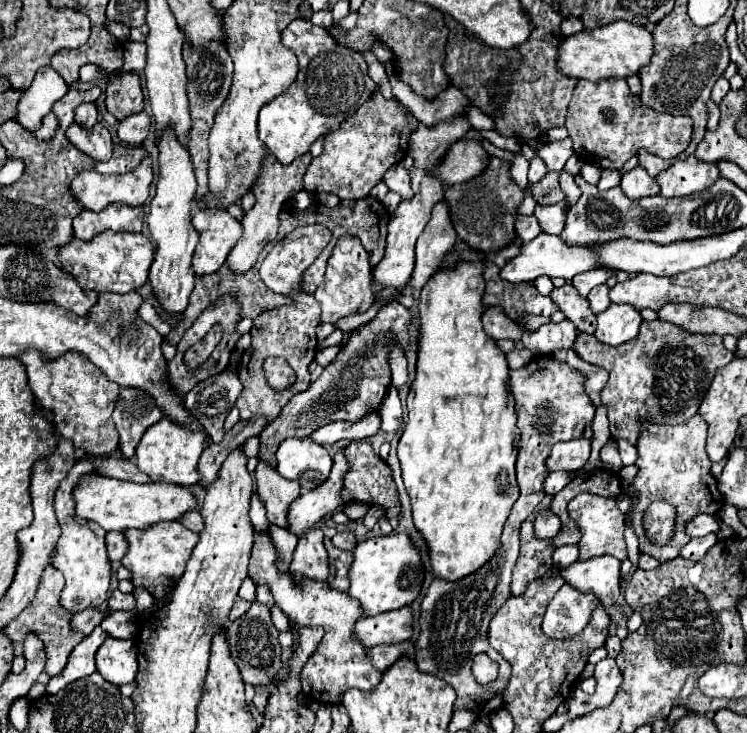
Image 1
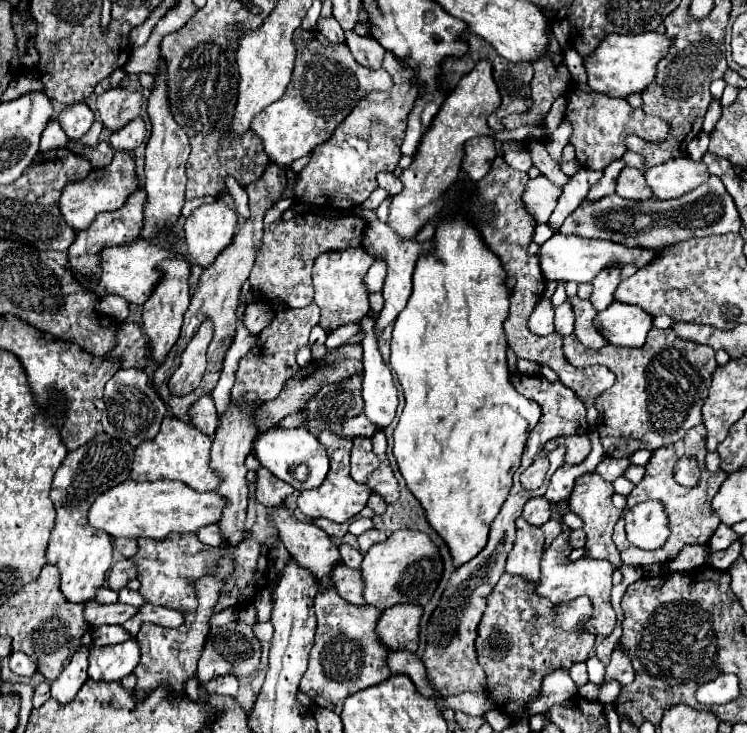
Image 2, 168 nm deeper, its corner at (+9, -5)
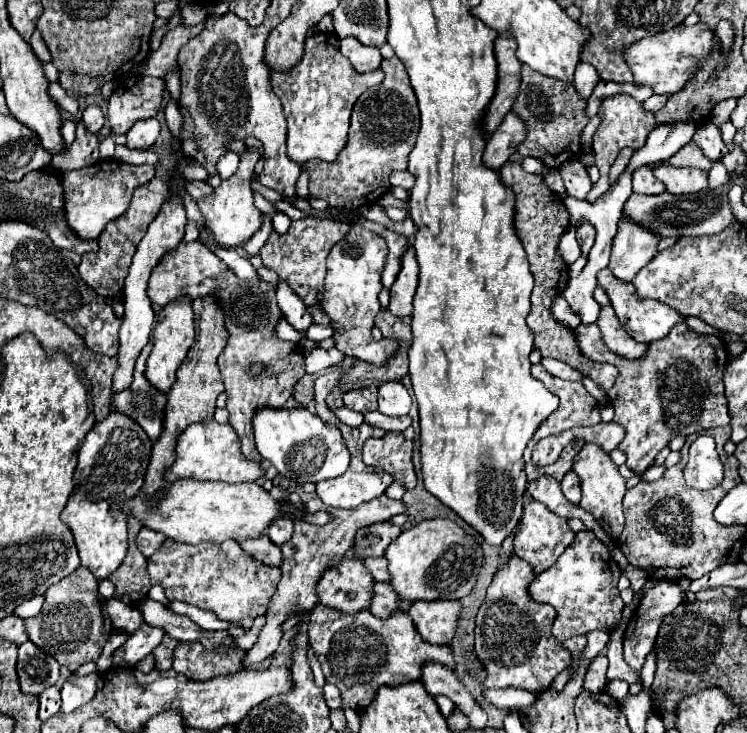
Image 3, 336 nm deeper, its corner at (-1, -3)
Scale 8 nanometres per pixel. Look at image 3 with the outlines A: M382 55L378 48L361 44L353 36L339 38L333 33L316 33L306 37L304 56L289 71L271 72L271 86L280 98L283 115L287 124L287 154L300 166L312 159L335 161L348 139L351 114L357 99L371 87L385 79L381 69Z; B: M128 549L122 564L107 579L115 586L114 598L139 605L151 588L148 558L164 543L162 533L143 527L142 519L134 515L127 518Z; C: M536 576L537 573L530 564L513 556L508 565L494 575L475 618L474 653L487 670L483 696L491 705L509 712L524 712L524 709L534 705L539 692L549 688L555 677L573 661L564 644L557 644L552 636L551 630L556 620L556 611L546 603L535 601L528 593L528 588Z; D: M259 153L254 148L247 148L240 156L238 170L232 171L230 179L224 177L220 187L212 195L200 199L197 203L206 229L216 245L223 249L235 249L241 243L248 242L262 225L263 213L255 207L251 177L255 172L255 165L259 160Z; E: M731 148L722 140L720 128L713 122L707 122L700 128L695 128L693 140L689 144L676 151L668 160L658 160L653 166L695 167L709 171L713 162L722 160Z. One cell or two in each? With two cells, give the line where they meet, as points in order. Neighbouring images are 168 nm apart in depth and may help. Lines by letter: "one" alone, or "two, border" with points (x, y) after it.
A: two, border (339, 38), (339, 51), (358, 72), (380, 68)
B: two, border (143, 528), (136, 534), (134, 542), (147, 558)
C: two, border (484, 688), (514, 686), (537, 694)
D: one
E: two, border (693, 139), (703, 153), (713, 161)

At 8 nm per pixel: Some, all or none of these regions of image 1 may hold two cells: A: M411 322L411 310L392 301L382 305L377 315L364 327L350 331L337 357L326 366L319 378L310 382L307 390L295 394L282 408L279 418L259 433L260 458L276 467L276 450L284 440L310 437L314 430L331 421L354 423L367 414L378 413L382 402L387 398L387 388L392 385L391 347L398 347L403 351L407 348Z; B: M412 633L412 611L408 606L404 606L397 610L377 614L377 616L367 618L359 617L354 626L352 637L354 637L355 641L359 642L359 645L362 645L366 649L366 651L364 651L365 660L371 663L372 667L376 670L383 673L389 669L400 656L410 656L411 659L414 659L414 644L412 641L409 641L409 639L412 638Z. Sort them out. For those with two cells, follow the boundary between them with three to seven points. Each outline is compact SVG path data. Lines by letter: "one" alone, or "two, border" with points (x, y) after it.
A: one
B: two, border (408, 641), (382, 643), (366, 649)

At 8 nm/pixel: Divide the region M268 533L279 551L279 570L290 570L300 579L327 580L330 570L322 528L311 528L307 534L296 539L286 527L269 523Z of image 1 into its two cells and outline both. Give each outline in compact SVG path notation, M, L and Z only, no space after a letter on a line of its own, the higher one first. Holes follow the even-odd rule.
M269 523L268 533L275 548L279 551L277 567L282 572L288 571L298 539L292 537L292 534L286 530L286 527L279 527L271 523Z
M311 528L307 534L298 538L289 565L295 577L327 580L330 570L323 535L322 528Z

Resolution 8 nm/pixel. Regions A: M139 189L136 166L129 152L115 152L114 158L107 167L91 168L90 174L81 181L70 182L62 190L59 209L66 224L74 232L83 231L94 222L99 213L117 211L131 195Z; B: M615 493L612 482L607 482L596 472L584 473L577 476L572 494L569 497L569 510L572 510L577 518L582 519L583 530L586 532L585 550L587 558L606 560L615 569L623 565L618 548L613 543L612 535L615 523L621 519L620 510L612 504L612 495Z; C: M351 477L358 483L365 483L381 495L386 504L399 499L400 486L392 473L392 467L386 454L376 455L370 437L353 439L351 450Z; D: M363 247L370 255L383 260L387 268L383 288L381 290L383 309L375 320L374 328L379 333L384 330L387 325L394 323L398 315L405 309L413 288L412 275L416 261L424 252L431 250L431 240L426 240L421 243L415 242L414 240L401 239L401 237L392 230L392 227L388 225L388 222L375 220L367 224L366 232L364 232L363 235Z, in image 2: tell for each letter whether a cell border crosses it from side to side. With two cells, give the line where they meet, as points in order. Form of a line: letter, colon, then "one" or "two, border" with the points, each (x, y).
A: one
B: one
C: one
D: one

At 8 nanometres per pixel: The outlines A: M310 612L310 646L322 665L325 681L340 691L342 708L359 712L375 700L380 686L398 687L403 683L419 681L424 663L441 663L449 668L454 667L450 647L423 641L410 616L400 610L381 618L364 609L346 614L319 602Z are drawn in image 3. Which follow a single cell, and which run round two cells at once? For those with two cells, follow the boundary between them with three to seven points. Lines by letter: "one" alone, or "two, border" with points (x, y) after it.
A: one

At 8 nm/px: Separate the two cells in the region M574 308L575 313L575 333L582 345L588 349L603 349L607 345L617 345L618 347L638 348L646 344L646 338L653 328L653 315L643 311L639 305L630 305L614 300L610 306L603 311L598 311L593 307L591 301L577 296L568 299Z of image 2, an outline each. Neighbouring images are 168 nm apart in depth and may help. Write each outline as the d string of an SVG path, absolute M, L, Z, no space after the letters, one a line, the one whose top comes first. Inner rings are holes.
M577 296L568 299L574 308L575 313L575 333L582 345L588 349L603 349L609 345L601 331L595 326L595 317L599 311L593 307L591 301Z
M614 300L610 306L597 313L595 326L611 345L618 347L638 348L646 344L646 338L653 328L653 315L643 311L639 305L630 305Z

